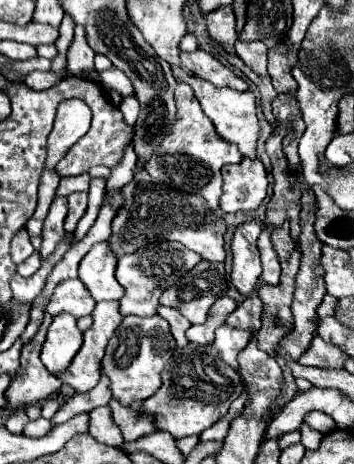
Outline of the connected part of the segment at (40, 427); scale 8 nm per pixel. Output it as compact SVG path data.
M37 419L37 421L29 421L27 425L25 425L25 429L23 429L23 435L25 437L35 437L39 438L43 435L46 435L51 429L55 427L52 423L49 423L47 419Z

